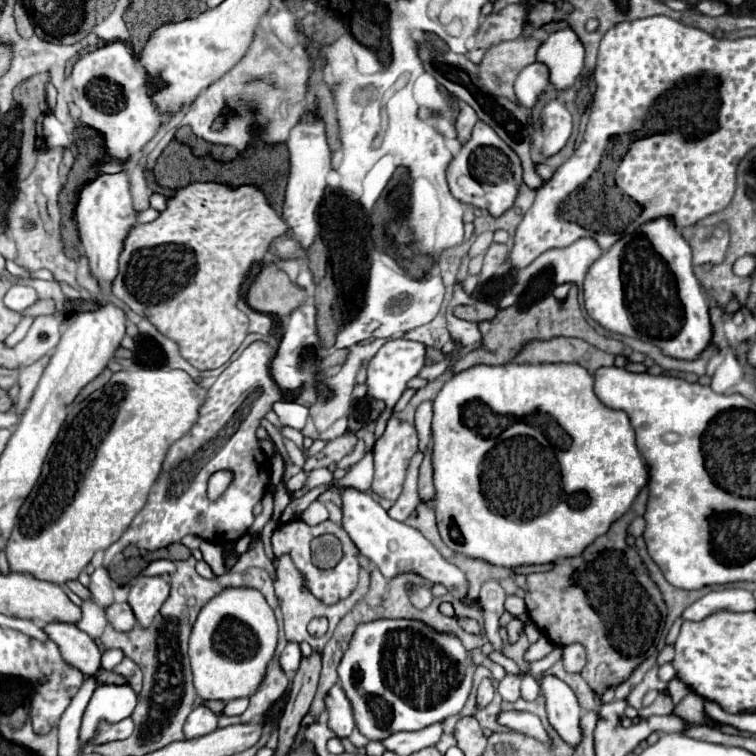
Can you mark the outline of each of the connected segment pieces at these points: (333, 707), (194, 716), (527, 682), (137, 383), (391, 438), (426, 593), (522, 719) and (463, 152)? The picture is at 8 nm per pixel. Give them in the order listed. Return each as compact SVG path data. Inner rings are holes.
M334 685L330 689L330 693L326 695L326 709L328 709L328 727L340 739L350 737L356 723L354 723L352 705L350 705L350 701L348 701L348 697L340 685Z
M202 703L194 707L194 711L188 715L184 723L184 733L188 739L196 739L202 735L208 735L210 731L218 729L218 717Z
M524 675L522 677L522 697L526 701L534 701L538 697L538 693L540 693L540 687L538 687L536 679L530 675Z
M135 365L133 369L128 371L118 371L112 375L112 379L100 389L100 391L94 391L90 397L86 397L82 403L78 405L72 405L68 409L68 419L56 439L56 443L52 445L50 453L48 453L48 459L44 463L44 471L42 471L42 477L38 481L38 485L32 489L32 493L28 495L26 503L22 505L20 513L18 513L18 521L16 521L16 527L8 539L8 545L6 545L6 557L8 557L8 563L10 563L10 571L18 571L18 573L32 573L36 579L44 579L44 581L50 581L50 583L56 583L56 585L66 585L68 581L72 579L78 579L78 575L84 571L84 567L90 563L90 559L94 557L96 551L100 549L106 549L110 547L110 543L118 541L122 537L122 531L126 531L126 527L130 527L134 515L144 507L146 503L146 495L150 493L150 487L154 485L154 479L158 477L160 469L162 469L162 463L164 463L164 457L168 453L168 449L172 447L174 441L178 441L182 435L188 433L188 429L194 425L194 421L198 419L198 407L204 403L206 399L206 391L184 371L178 371L178 369L171 369L168 366L160 368L150 368L140 365Z
M392 417L382 437L374 443L374 481L372 491L384 499L396 501L402 493L406 469L416 453L418 437L410 423Z
M410 587L410 603L416 609L426 609L432 603L432 593L428 587Z
M500 711L498 723L512 729L512 731L524 733L528 737L534 737L534 739L550 745L548 733L544 731L540 719L536 715L532 715L532 713L526 713L526 711Z
M478 121L472 137L450 161L446 169L446 179L452 195L458 201L474 205L478 209L488 209L494 217L498 217L514 205L518 187L522 183L522 163L520 157L498 137L498 133L490 125Z

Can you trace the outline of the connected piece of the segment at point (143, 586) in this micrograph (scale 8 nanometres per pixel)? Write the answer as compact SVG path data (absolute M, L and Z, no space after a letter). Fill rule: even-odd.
M160 575L136 577L132 581L128 603L132 605L138 623L148 627L154 621L156 613L160 611L162 603L168 599L168 595L170 595L170 583Z

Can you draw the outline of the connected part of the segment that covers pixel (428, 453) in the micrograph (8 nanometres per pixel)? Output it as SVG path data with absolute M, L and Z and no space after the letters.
M432 447L424 451L424 459L420 465L420 477L418 477L418 493L422 501L434 499L434 485L432 485Z

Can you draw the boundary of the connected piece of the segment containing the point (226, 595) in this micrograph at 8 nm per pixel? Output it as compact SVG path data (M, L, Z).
M246 587L224 589L204 605L190 635L188 655L198 695L206 701L218 699L224 703L238 697L250 697L264 679L276 641L278 625L264 595Z

